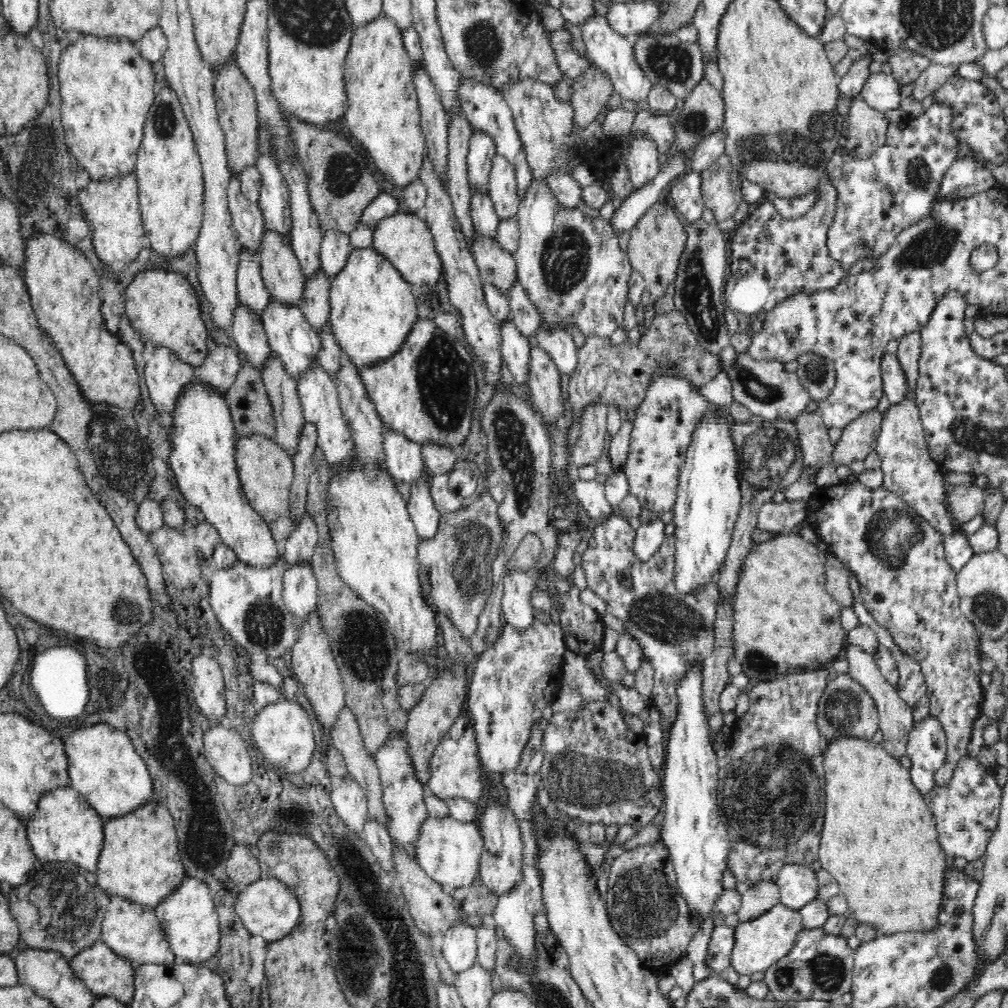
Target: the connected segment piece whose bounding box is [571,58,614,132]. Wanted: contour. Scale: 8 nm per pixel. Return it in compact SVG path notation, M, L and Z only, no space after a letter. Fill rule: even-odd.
M590 58L588 68L580 72L572 85L571 105L574 110L573 122L577 130L584 131L596 121L606 101L614 91L612 81Z

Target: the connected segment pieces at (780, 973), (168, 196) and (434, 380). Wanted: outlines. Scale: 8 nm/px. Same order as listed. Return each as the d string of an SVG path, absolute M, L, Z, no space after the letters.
M823 927L802 929L795 938L792 950L765 972L763 981L774 1000L838 1000L842 994L851 992L854 957L847 939L841 935L824 932Z
M169 85L157 89L154 96L134 171L143 229L151 247L162 257L178 258L189 251L198 238L203 223L205 189L203 168L192 130L179 98Z
M418 318L406 336L405 343L396 355L382 363L360 368L360 376L367 390L367 396L374 403L379 418L394 432L401 432L408 440L433 442L442 446L462 444L470 433L470 421L477 398L475 360L469 349L463 347L454 333L448 333L436 326L435 321Z

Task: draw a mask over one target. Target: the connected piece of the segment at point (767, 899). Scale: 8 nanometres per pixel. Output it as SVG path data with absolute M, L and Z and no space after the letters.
M774 881L759 882L741 896L741 907L737 910L738 920L740 923L754 920L778 903L778 885Z

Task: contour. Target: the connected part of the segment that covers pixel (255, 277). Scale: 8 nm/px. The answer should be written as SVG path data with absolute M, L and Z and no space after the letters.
M241 248L236 278L239 302L261 316L268 307L271 296L259 269L257 253L252 253L250 248Z

